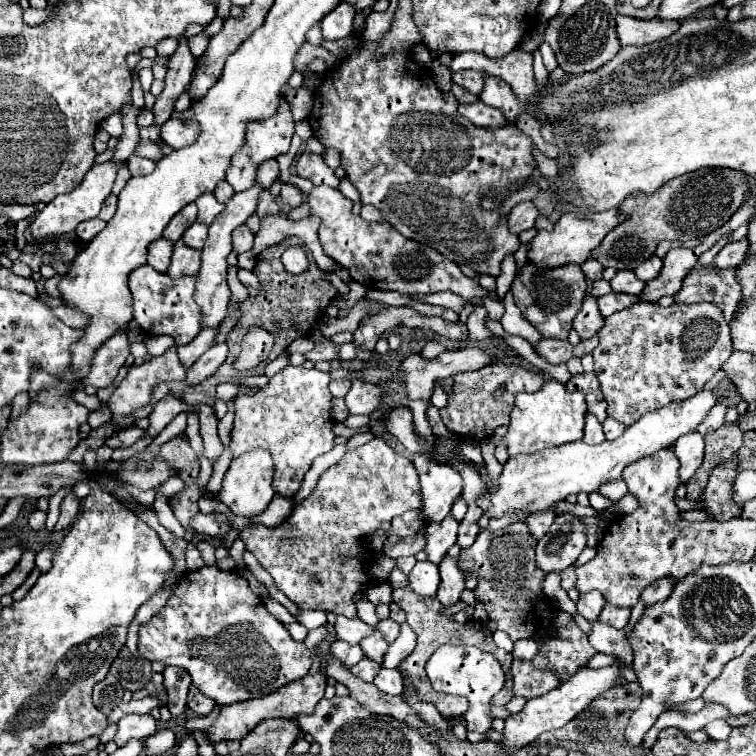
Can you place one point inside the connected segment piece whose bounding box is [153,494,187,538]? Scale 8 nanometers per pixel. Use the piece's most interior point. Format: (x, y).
(164, 513)

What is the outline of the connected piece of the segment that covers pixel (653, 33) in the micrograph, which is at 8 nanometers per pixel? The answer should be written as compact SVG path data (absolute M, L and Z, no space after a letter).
M617 14L617 38L621 46L645 46L661 38L669 38L679 28L679 22L659 22L659 20L637 20Z

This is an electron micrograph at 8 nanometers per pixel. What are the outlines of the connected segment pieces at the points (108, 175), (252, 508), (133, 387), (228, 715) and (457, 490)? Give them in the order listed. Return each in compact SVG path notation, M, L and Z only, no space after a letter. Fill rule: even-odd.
M103 162L103 164L95 164L83 178L83 182L73 188L71 192L67 194L61 194L59 198L51 200L41 212L39 216L35 216L29 224L29 232L33 238L47 238L47 236L71 236L77 228L79 222L83 220L89 220L89 218L95 218L101 210L101 204L103 200L111 194L111 188L113 188L113 182L115 182L115 176L117 176L117 168L121 166L123 162Z
M253 448L245 454L233 458L233 462L223 478L223 486L219 490L219 500L239 516L253 518L253 516L261 514L275 496L275 490L271 486L273 472L275 472L275 466L273 466L271 454L263 448Z
M169 348L163 356L157 356L157 358L151 358L149 362L143 362L141 366L131 366L127 376L123 378L123 382L113 390L111 398L107 400L107 408L113 412L113 418L111 422L115 424L135 424L135 420L131 418L131 414L143 406L149 404L151 400L151 392L157 384L161 382L181 382L187 378L187 370L183 368L179 356L177 356L177 348Z
M317 672L317 674L307 674L301 680L289 682L287 686L281 686L279 690L275 690L275 692L271 692L267 696L253 698L253 700L247 700L247 702L237 702L235 706L223 706L219 718L207 730L207 738L211 742L219 742L219 740L241 740L263 718L295 718L299 714L311 714L313 708L315 708L315 704L323 698L325 686L327 686L327 676L323 672Z
M413 454L413 464L419 472L419 484L423 494L423 518L441 522L449 512L453 502L463 492L461 474L449 464L437 464L423 454Z

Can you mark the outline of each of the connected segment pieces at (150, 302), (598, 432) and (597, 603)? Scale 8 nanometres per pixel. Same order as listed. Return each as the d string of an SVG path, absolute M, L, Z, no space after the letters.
M149 264L135 268L129 274L129 290L133 296L133 320L147 334L171 336L177 346L191 342L201 332L203 324L201 308L193 298L195 284L197 276L183 276L179 280L173 280L167 274L159 274L157 270L153 270Z
M587 414L585 416L585 436L583 436L583 442L587 444L599 444L605 440L605 434L603 434L603 428L601 428L601 422L595 418L595 414Z
M593 590L593 592L585 592L585 594L579 596L577 612L581 616L585 616L587 620L595 620L599 616L599 612L603 610L603 606L605 606L603 594L599 594L597 590Z

